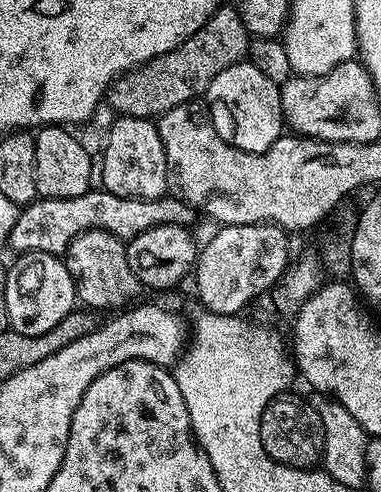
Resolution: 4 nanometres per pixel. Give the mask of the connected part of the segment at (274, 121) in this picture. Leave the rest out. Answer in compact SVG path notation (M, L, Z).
M250 60L225 68L225 72L209 84L205 95L205 109L211 116L213 128L217 128L225 141L245 152L265 152L285 134L279 88L280 83L269 80L269 76L265 76L265 72Z

